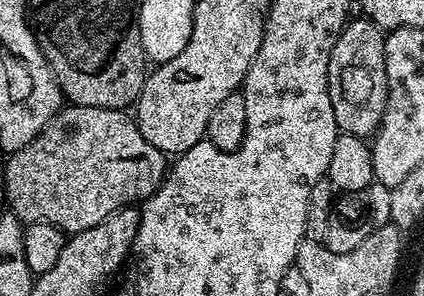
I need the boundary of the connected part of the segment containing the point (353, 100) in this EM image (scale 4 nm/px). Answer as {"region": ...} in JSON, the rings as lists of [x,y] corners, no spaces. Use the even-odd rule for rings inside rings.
{"region":[[[348,19],[329,58],[329,98],[333,102],[333,114],[340,133],[371,138],[387,108],[387,75],[383,49],[385,36],[373,21],[355,19]]]}

